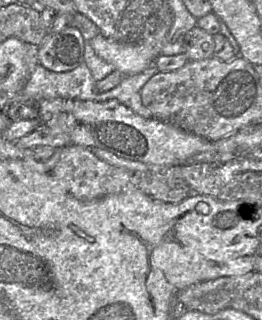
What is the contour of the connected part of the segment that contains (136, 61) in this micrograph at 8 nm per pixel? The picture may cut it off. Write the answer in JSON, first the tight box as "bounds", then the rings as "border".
{"bounds":[90,34,156,76],"border":[[[102,34],[90,40],[95,53],[114,66],[124,76],[141,73],[156,60],[155,40],[149,37],[138,43],[119,42],[108,39]]]}

